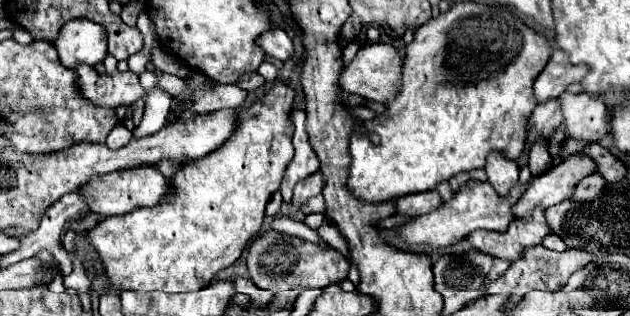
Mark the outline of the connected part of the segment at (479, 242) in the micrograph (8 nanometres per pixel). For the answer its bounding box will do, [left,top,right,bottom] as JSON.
[465,208,551,262]

